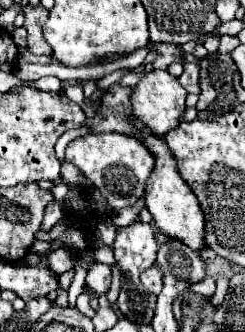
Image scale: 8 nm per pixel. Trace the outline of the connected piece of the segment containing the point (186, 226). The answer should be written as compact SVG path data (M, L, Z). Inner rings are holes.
M135 115L129 117L129 123L133 123L133 129L137 131L135 137L149 149L149 153L155 159L155 167L153 167L153 171L147 179L147 187L145 187L145 207L153 215L155 225L167 237L183 241L185 245L193 247L193 251L201 251L205 247L205 241L203 241L203 231L205 231L203 213L201 213L201 207L199 207L197 197L193 195L191 187L181 179L181 173L177 171L177 161L173 159L173 153L169 151L165 139L159 137L159 135L153 135L147 127L141 127L141 121L137 121Z

